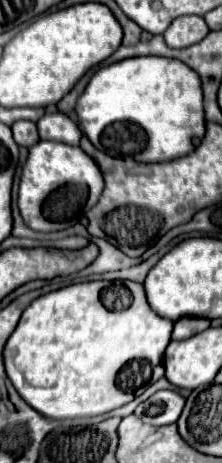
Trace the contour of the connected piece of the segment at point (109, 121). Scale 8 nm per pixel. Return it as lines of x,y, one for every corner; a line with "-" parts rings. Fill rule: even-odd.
161,56
125,58
93,74
93,78
89,80
85,92
77,102
77,116
83,134
95,144
95,148
113,158
131,156
137,162
175,160
193,152
205,136
201,78
193,68
175,58
161,58

